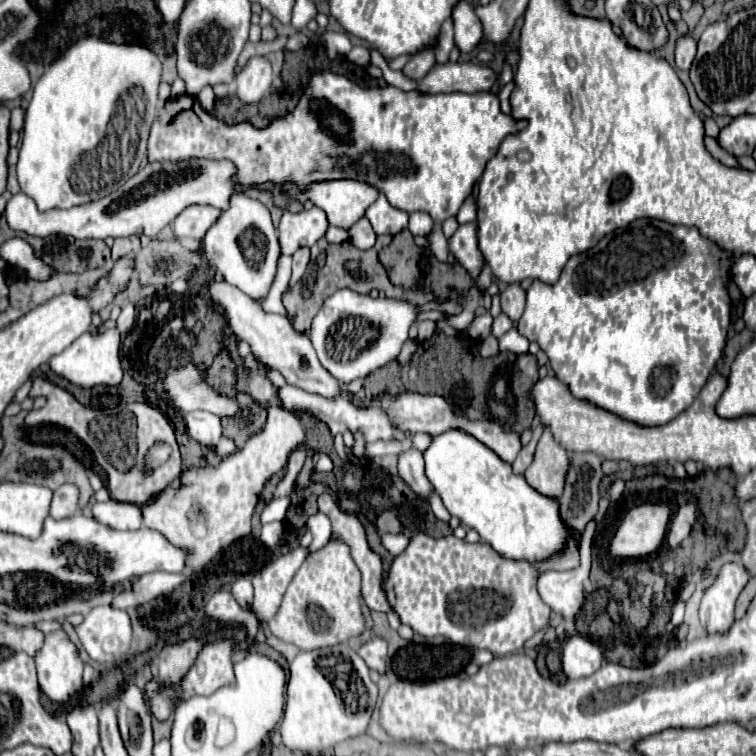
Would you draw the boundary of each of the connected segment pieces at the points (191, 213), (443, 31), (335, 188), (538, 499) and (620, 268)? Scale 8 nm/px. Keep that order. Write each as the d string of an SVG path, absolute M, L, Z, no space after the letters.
M190 205L174 219L174 233L176 237L196 239L200 241L208 227L218 219L220 209L208 205Z
M450 17L442 24L435 44L436 62L440 64L447 63L449 61L449 54L454 46L453 21Z
M346 179L336 183L314 183L306 193L288 185L284 193L300 201L310 199L326 213L328 223L340 229L350 229L378 197L378 191L372 191L366 183Z
M448 431L444 435L432 437L432 445L424 451L424 461L426 461L426 475L436 493L442 497L450 515L458 517L462 525L476 529L480 533L480 539L488 543L498 555L514 561L538 563L538 561L548 561L550 557L564 553L568 549L580 547L582 533L570 527L562 519L560 501L556 497L538 493L534 487L526 483L524 475L516 475L510 463L504 463L492 449L488 449L478 439L472 439L472 435L462 431Z
M638 219L638 221L632 221L624 229L616 229L612 233L608 233L604 239L600 239L600 243L596 247L570 257L570 261L566 263L566 267L556 283L548 285L548 283L542 283L536 279L530 285L530 289L526 291L528 301L526 301L524 315L518 321L518 331L528 341L534 341L540 345L540 349L548 355L556 377L570 387L574 397L586 399L598 407L614 411L622 419L628 419L628 421L634 421L634 423L646 425L646 427L648 425L650 427L664 425L694 403L694 399L706 385L710 373L714 371L718 357L722 357L722 351L726 347L728 327L730 327L730 303L732 301L728 295L728 283L730 283L730 269L734 263L736 263L734 253L722 249L718 243L704 237L696 227L672 225L672 223L666 223L660 219Z

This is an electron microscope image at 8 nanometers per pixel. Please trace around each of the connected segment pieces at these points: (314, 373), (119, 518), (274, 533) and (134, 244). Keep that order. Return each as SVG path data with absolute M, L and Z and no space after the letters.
M214 281L208 287L208 293L210 293L212 303L218 305L220 311L224 313L224 317L228 319L228 325L234 331L234 335L240 341L250 343L252 353L254 353L254 357L258 357L258 361L280 371L290 385L302 387L306 391L312 391L312 393L318 393L324 397L332 397L332 395L340 393L340 383L336 379L332 379L332 375L328 375L328 371L324 371L310 339L304 333L296 333L286 317L266 313L258 301L250 299L248 295L244 295L238 287L232 287L230 283Z
M106 501L106 503L94 503L92 515L98 523L108 525L112 529L140 529L142 527L142 515L140 507L134 503L120 503L120 501Z
M280 521L268 523L268 525L264 525L264 527L262 527L260 541L262 541L262 543L266 543L268 547L276 547L276 543L278 543L278 541L280 541L280 537L282 537L282 533L284 533L284 527L282 527L282 523L280 523Z
M128 237L128 239L114 239L112 245L112 259L118 259L120 255L132 253L138 249L138 237Z

